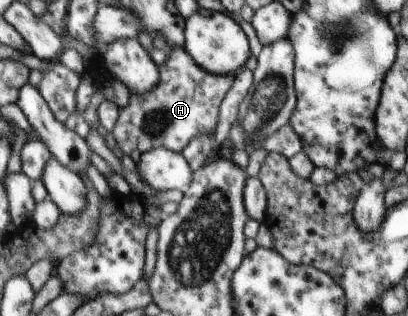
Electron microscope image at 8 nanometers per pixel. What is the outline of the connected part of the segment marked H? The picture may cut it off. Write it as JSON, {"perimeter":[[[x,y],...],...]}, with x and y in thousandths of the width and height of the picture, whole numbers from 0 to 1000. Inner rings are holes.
{"perimeter":[[[417,152],[414,184],[387,212],[395,253],[373,288],[353,301],[321,297],[311,339],[284,339],[287,383],[277,418],[287,462],[304,491],[319,491],[328,472],[353,484],[385,465],[444,481],[473,434],[495,424],[522,427],[534,389],[539,329],[574,256],[574,234],[532,241],[495,218],[453,152]]]}

